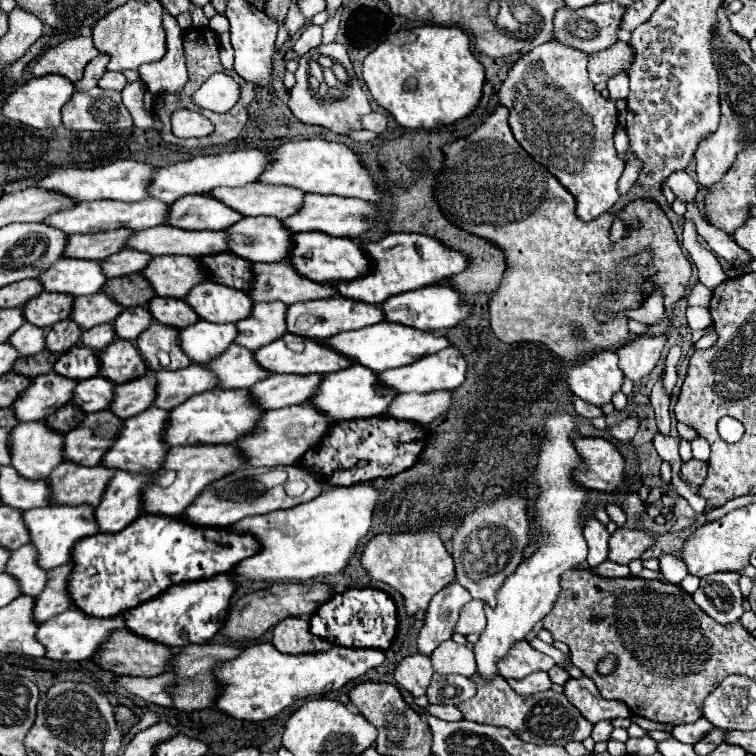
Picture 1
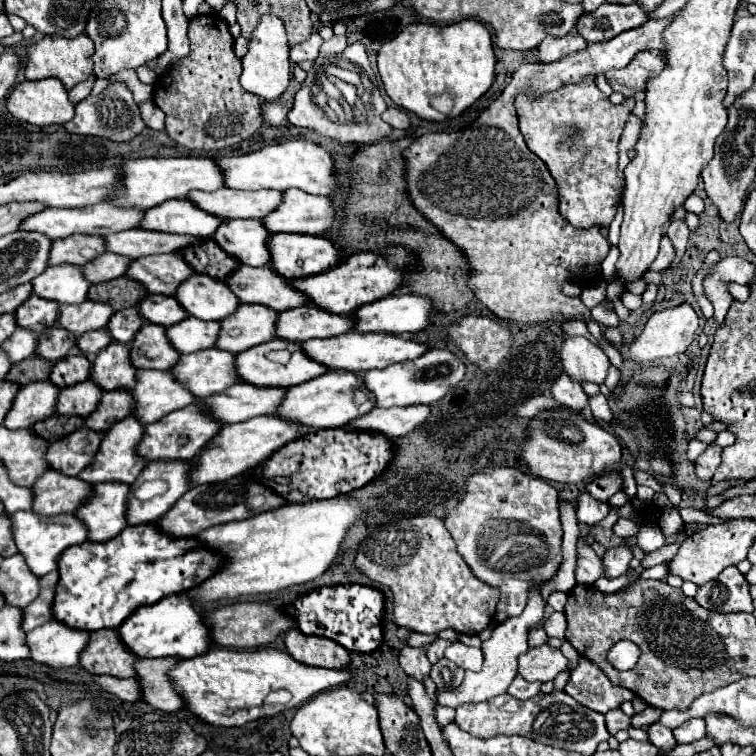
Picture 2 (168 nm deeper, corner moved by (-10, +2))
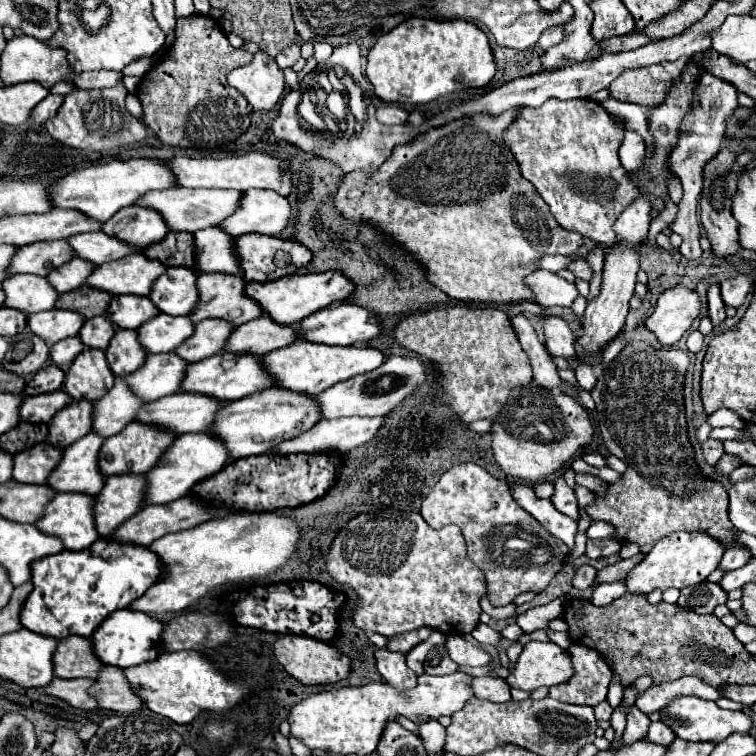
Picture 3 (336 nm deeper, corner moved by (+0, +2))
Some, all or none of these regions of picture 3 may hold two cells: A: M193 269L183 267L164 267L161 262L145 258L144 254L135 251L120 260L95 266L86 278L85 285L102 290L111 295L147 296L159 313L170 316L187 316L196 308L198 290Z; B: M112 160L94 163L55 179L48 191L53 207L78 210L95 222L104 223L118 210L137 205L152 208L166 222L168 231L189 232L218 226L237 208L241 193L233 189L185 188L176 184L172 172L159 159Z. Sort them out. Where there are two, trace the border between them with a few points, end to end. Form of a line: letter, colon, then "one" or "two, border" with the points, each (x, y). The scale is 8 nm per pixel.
A: two, border (166, 267), (151, 284), (148, 296)
B: two, border (177, 185), (151, 189), (144, 193), (135, 204)

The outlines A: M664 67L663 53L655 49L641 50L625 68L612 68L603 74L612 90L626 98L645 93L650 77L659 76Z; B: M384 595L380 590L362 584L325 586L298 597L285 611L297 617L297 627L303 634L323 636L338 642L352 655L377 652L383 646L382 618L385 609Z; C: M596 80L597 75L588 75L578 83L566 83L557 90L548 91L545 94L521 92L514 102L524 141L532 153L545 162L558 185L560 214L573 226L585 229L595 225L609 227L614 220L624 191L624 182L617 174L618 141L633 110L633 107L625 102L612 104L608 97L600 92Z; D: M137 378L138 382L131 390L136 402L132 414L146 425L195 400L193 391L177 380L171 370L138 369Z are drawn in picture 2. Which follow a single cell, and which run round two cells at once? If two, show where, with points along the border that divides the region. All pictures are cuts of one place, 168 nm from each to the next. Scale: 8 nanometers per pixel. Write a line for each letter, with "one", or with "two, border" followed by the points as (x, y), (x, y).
A: one
B: one
C: one
D: one

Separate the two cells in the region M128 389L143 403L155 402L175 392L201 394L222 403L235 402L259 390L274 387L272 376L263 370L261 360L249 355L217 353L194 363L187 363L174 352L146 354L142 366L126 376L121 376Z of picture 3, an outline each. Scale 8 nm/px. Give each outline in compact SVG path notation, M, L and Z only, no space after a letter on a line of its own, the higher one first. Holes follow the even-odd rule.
M174 352L146 354L142 366L121 376L128 389L143 403L179 392L187 362Z
M217 353L210 358L204 358L194 363L187 363L184 379L181 379L179 391L181 393L201 394L201 397L210 397L222 403L235 402L259 390L274 387L272 376L263 370L261 360L249 355Z

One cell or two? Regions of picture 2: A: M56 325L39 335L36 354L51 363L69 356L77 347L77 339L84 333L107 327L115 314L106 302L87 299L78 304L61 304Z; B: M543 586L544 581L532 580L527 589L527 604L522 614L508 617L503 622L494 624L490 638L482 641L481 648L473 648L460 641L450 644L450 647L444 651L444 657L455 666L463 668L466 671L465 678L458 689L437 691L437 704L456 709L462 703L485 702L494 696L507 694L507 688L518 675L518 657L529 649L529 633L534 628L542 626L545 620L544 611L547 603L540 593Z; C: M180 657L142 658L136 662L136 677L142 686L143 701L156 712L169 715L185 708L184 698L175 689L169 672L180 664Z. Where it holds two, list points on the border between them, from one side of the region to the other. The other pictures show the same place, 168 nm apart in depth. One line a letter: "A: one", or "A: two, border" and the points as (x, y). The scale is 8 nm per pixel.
A: two, border (56, 325), (65, 327), (76, 339)
B: two, border (482, 648), (482, 667), (476, 672), (466, 672)
C: one

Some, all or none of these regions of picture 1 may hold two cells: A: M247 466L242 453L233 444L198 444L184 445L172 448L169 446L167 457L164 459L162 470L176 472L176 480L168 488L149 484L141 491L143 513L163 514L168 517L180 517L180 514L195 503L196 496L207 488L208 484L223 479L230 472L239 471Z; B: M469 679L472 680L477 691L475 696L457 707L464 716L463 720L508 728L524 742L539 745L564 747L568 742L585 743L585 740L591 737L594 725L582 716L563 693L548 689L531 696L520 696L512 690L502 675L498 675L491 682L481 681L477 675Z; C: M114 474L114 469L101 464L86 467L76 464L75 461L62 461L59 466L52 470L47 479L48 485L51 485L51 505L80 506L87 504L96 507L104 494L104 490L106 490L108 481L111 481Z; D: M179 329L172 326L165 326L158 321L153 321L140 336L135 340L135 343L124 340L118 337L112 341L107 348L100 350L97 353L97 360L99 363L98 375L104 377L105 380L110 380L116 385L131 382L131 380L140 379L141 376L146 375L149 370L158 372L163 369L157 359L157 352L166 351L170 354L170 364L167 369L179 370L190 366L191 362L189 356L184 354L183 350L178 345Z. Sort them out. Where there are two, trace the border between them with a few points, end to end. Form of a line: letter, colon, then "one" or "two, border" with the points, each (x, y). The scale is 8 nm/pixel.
A: one
B: one
C: one
D: two, border (135, 343), (134, 345), (141, 359), (149, 369)

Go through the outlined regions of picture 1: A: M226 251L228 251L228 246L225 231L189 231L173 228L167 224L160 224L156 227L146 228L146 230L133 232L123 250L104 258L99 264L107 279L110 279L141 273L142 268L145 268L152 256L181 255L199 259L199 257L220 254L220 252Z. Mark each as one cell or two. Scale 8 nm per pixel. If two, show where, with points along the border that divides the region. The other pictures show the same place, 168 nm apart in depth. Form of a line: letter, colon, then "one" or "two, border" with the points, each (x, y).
A: two, border (125, 246), (130, 249), (143, 251), (151, 256)

